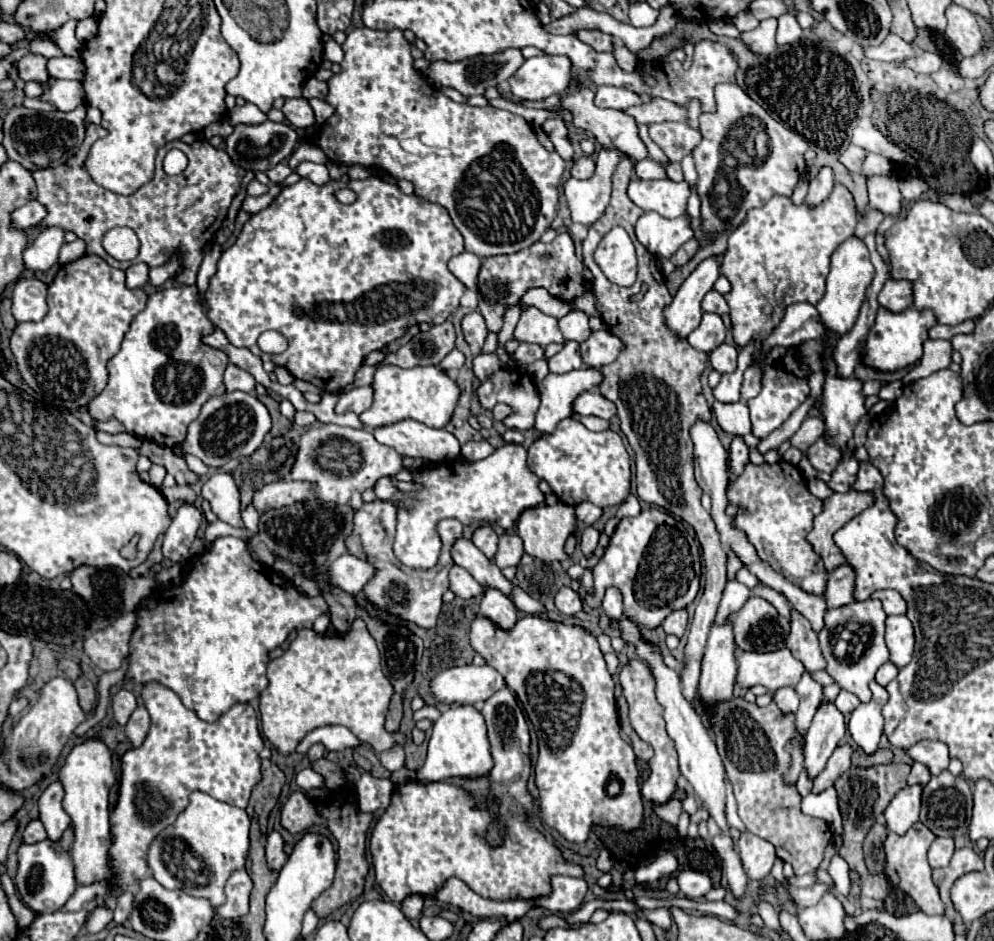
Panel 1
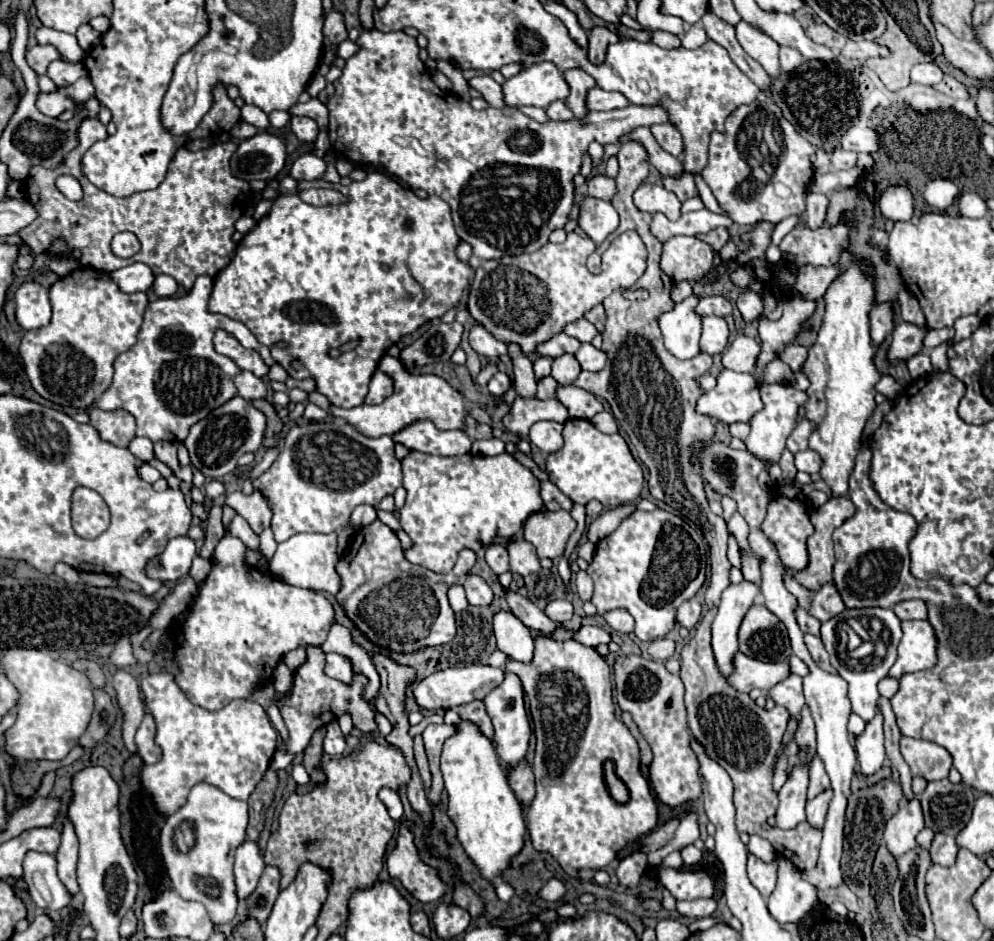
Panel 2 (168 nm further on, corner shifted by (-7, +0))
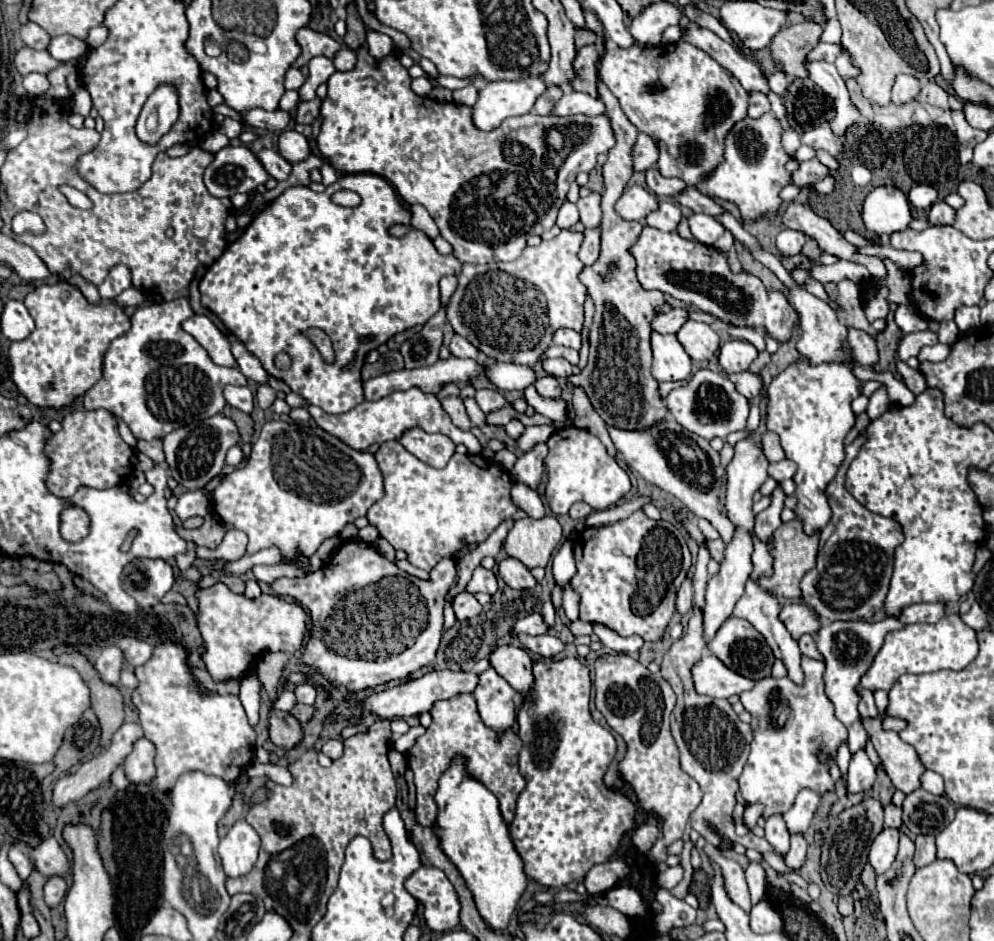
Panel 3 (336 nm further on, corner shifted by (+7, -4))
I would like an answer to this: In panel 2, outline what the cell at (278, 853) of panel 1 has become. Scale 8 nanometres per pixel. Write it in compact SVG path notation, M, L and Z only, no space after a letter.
M266 865L258 887L246 899L248 915L256 917L260 923L264 923L272 911L272 905L278 897L278 891L280 891L280 879L282 879L280 869L276 869L274 865Z

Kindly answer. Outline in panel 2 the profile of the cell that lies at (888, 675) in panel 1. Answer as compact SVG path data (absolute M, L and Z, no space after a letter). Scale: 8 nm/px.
M884 677L880 683L878 683L878 689L880 689L880 695L882 697L892 697L896 691L898 691L898 679L894 677Z

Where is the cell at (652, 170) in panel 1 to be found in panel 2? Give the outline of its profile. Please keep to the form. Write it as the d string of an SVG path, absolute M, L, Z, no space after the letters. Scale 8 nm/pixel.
M684 173L680 177L662 177L662 183L666 189L674 191L680 201L686 201L688 197L698 195L698 189L694 185L694 179L690 173Z

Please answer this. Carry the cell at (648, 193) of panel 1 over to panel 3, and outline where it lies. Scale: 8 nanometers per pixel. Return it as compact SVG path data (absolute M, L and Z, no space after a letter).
M634 185L630 189L624 189L622 197L616 203L616 211L622 219L640 221L640 223L656 207L658 207L658 201L654 199L654 195L650 195L644 187L638 187L638 185Z

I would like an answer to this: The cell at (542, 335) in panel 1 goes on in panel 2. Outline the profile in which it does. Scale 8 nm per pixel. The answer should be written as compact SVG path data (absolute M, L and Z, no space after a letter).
M564 331L550 337L548 341L540 343L536 353L538 355L548 355L548 357L560 357L564 353L576 353L576 349L580 349L580 341L568 337Z

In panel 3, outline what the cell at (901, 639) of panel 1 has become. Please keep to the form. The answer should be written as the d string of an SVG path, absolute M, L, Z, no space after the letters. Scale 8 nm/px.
M946 615L938 623L916 623L906 625L902 631L890 631L884 639L882 649L874 657L866 675L862 675L860 685L870 691L890 691L900 675L906 673L932 673L940 669L962 671L978 655L976 631L968 627L960 615Z

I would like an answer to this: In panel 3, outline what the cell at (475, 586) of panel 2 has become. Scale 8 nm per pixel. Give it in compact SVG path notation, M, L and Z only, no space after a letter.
M458 593L454 603L454 613L456 613L456 619L458 621L464 621L464 619L470 619L470 617L476 617L480 611L482 611L482 605L476 601L476 597L472 593Z

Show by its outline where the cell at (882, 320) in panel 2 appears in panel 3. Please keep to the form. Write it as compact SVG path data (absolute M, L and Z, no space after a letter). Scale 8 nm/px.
M848 329L848 347L856 359L856 363L864 367L872 367L878 361L878 349L876 341L858 329Z

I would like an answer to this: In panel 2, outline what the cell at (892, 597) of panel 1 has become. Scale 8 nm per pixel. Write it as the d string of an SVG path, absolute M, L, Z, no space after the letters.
M910 599L910 601L900 601L894 607L894 613L898 619L926 619L926 605L920 599Z

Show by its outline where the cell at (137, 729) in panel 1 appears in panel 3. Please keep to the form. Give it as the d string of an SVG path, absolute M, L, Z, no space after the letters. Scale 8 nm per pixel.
M148 739L136 741L134 751L124 761L126 777L128 777L130 783L134 783L134 785L152 783L152 779L156 777L154 755L156 755L156 749L154 749L154 745Z

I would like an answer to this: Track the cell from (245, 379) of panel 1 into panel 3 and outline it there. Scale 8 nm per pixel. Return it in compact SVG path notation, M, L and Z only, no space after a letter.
M226 385L224 389L224 397L226 403L244 411L244 413L252 413L254 407L254 395L248 387L236 387L236 385Z

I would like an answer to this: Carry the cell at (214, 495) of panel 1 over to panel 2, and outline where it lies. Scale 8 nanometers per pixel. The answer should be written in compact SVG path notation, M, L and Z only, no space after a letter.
M210 479L210 481L204 485L204 491L206 491L206 497L210 497L210 499L216 499L216 497L226 495L224 483L220 483L220 481L216 481L216 479Z

